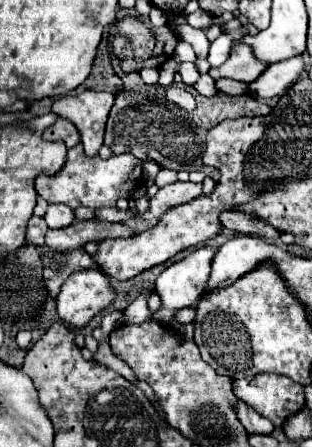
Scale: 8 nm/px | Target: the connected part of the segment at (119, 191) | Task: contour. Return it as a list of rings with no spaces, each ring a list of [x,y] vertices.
[[[82,145],[72,147],[70,151],[70,167],[62,167],[60,181],[48,181],[48,185],[36,185],[38,195],[42,195],[48,203],[64,203],[72,209],[84,207],[114,207],[120,197],[130,199],[132,191],[144,185],[142,177],[142,161],[134,155],[112,155],[108,159],[102,157],[86,157]]]

